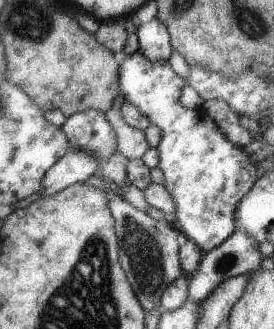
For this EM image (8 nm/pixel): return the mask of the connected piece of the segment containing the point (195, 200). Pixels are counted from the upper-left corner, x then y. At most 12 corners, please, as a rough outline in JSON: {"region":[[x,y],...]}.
{"region":[[140,50],[118,57],[118,91],[160,129],[170,218],[207,252],[234,230],[256,166],[184,79]]}

